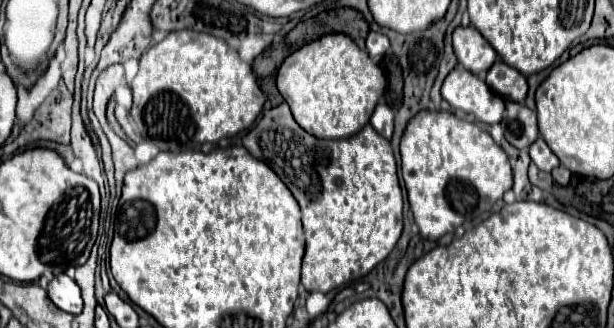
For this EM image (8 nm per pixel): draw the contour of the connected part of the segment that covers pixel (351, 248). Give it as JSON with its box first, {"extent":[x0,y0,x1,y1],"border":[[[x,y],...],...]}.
{"extent":[242,103,402,293],"border":[[[286,103],[270,109],[244,137],[242,145],[264,161],[292,191],[300,209],[306,233],[306,253],[302,259],[302,285],[306,291],[328,293],[346,281],[368,275],[388,257],[402,235],[402,191],[396,175],[396,161],[390,141],[380,137],[368,123],[360,133],[346,139],[318,139],[306,133],[292,117]]]}

